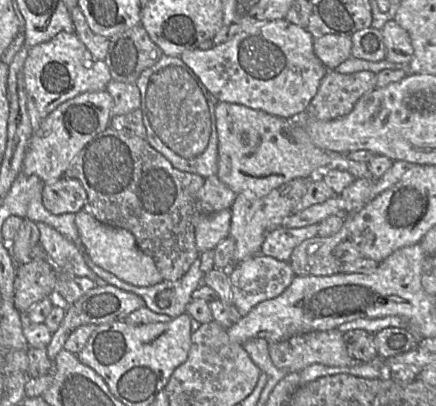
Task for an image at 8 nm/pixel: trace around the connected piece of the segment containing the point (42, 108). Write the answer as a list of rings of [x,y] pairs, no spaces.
[[[60,32],[51,40],[33,47],[24,63],[27,112],[33,134],[39,130],[45,118],[59,105],[85,92],[105,91],[110,81],[112,81],[112,77],[105,61],[96,59],[75,33]]]

